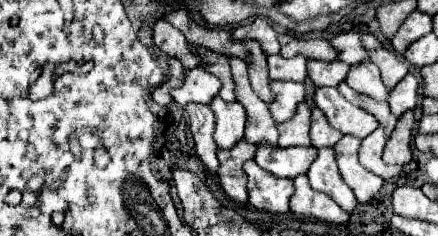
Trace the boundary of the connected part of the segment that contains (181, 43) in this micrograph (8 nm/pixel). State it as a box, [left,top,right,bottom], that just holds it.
[153,19,201,69]

